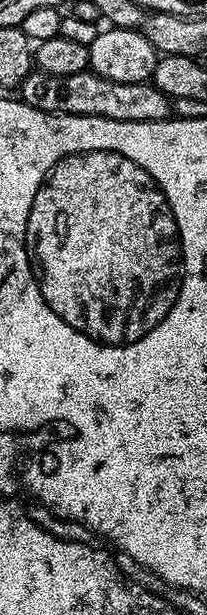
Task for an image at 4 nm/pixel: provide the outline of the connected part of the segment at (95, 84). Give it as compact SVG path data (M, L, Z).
M38 69L32 70L17 88L18 98L33 109L50 111L57 115L88 115L105 117L113 121L149 121L156 123L168 118L173 111L172 100L156 89L154 82L126 83L109 81L88 69L81 73L57 77L46 75Z

